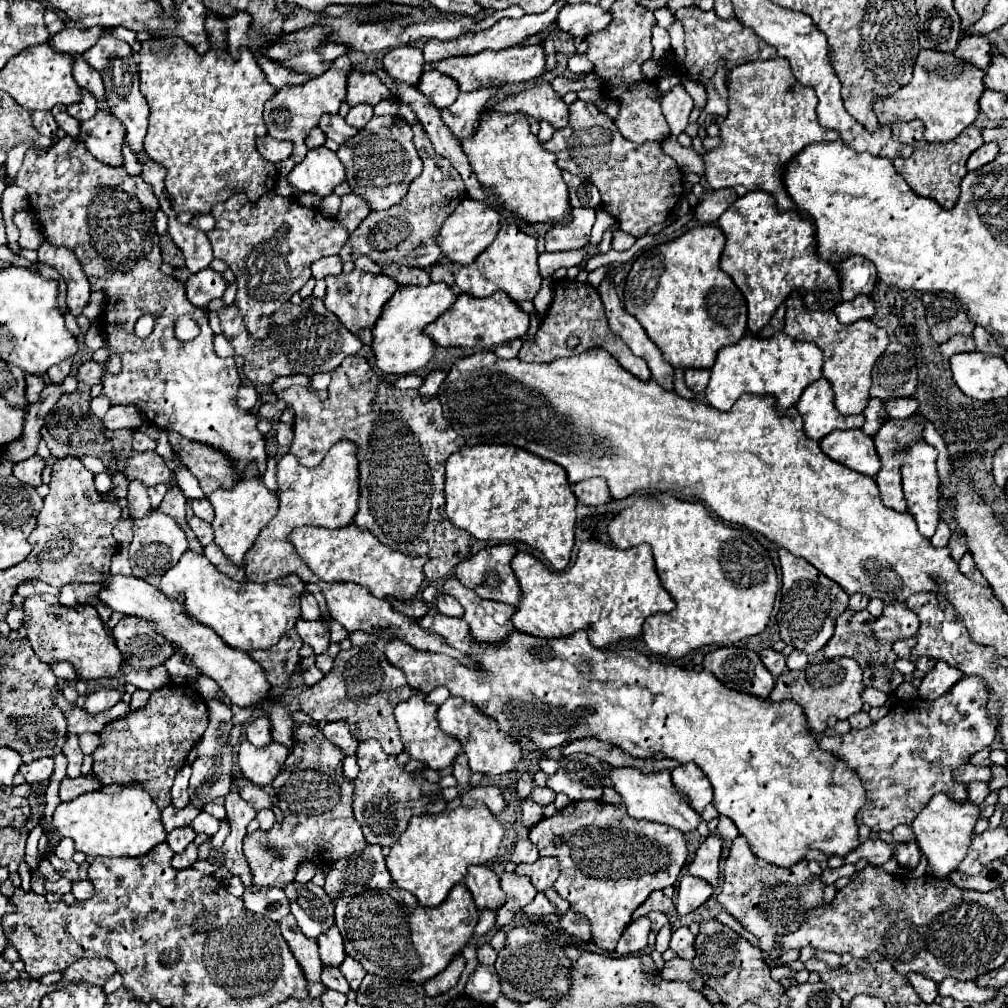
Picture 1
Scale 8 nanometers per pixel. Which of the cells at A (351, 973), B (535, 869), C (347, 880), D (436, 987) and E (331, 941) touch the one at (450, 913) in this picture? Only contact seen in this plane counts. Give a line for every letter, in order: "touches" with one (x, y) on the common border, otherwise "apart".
A: touches (357, 961)
B: apart
C: touches (362, 891)
D: touches (443, 970)
E: touches (341, 937)

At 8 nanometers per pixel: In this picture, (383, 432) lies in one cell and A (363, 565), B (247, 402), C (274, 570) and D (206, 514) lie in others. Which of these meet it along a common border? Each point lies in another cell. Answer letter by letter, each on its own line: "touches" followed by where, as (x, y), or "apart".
A: touches (387, 545)
B: apart
C: touches (323, 458)
D: apart

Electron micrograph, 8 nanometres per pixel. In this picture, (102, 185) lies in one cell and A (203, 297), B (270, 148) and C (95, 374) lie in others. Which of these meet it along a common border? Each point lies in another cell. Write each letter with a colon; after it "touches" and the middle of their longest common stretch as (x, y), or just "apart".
A: touches (190, 301)
B: apart
C: touches (102, 373)

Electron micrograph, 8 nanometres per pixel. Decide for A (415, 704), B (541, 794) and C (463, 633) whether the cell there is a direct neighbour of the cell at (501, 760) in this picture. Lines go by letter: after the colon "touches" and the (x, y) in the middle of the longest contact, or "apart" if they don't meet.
A: touches (445, 732)
B: apart
C: apart

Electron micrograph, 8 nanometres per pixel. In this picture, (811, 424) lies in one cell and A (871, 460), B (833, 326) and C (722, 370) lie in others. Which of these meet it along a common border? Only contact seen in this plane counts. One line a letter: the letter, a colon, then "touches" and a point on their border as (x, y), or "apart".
A: touches (837, 430)
B: touches (834, 397)
C: touches (805, 388)

